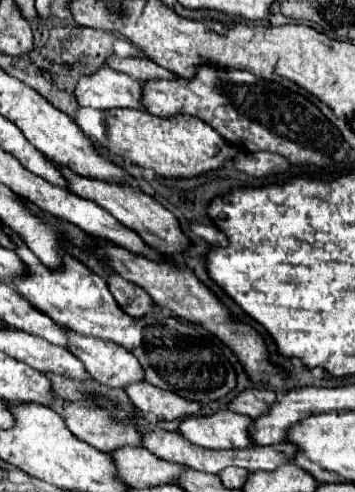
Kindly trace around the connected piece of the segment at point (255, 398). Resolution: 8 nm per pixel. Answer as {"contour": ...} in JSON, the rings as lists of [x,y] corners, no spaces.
{"contour":[[[246,389],[242,391],[240,395],[236,395],[228,409],[234,411],[234,413],[240,413],[240,415],[246,415],[246,417],[260,417],[262,413],[266,413],[272,403],[276,401],[276,393],[270,391],[270,389]]]}

